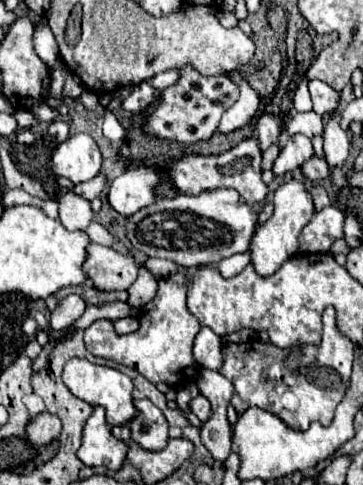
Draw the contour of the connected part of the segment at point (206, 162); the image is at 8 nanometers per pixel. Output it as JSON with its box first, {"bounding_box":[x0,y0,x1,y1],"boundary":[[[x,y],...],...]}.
{"bounding_box":[171,138,267,206],"boundary":[[[245,138],[231,150],[219,156],[201,156],[201,154],[187,154],[171,164],[171,178],[183,194],[201,194],[205,190],[215,188],[233,188],[241,194],[243,202],[255,206],[265,200],[267,196],[267,184],[261,180],[261,150],[259,142],[255,138]]]}

